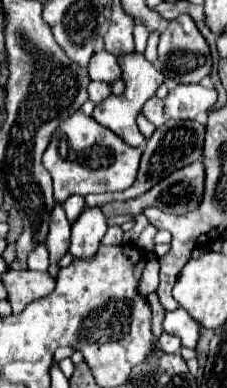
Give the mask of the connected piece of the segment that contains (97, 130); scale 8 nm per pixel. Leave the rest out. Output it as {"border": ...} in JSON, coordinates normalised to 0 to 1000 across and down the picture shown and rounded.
{"border":[[[352,281],[335,296],[291,302],[238,338],[211,384],[194,389],[185,420],[220,441],[238,466],[238,513],[282,523],[308,503],[396,503],[467,492],[546,492],[564,487],[608,446],[626,384],[555,374],[485,332],[423,317],[405,302],[370,296]]]}

